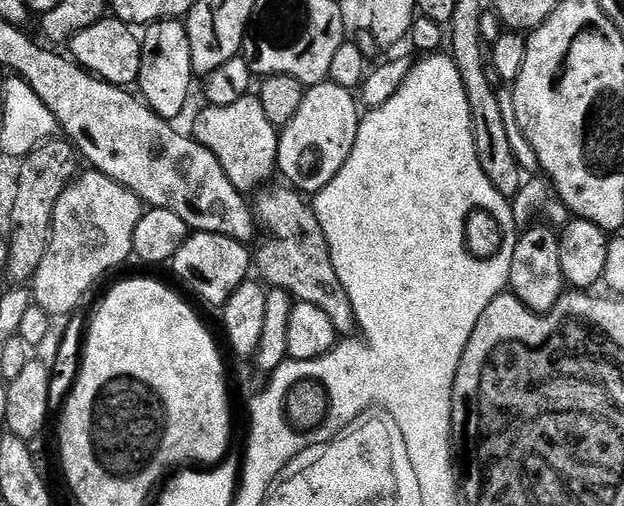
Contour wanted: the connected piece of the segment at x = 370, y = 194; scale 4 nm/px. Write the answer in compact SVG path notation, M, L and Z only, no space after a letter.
M431 54L420 68L410 69L405 82L385 102L385 106L370 109L360 119L357 130L355 149L351 151L351 159L341 166L337 178L320 192L314 193L313 207L317 214L317 222L321 222L321 230L325 230L325 242L329 242L329 254L333 258L333 270L337 270L337 278L341 278L341 286L345 286L345 294L353 297L355 313L362 339L370 344L371 348L379 348L387 360L395 360L415 384L419 384L419 404L423 404L423 412L419 412L419 420L427 416L427 440L435 440L435 444L453 444L451 434L451 391L457 385L459 363L465 354L465 346L489 302L493 298L504 295L511 279L513 266L513 250L520 238L520 230L514 222L512 201L506 200L489 182L485 170L481 170L481 162L477 158L477 146L473 134L471 121L471 107L466 97L465 86L461 74L457 70L455 61L447 54Z

